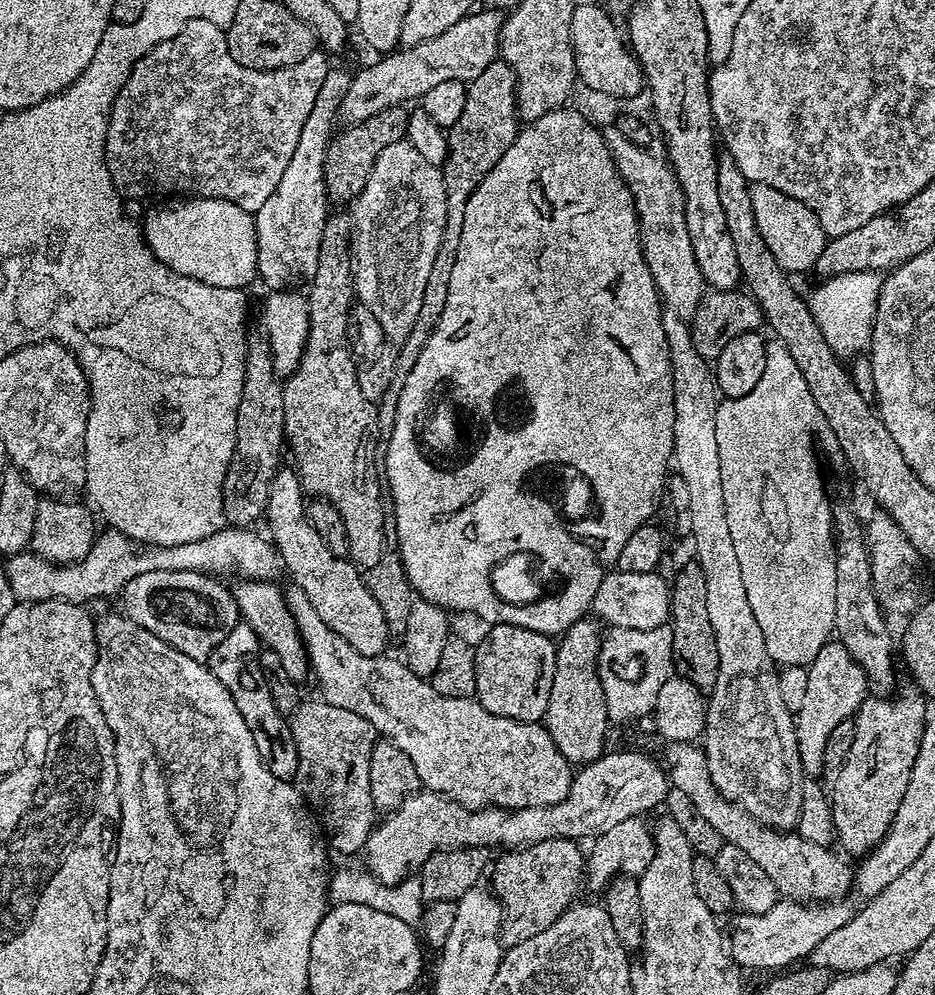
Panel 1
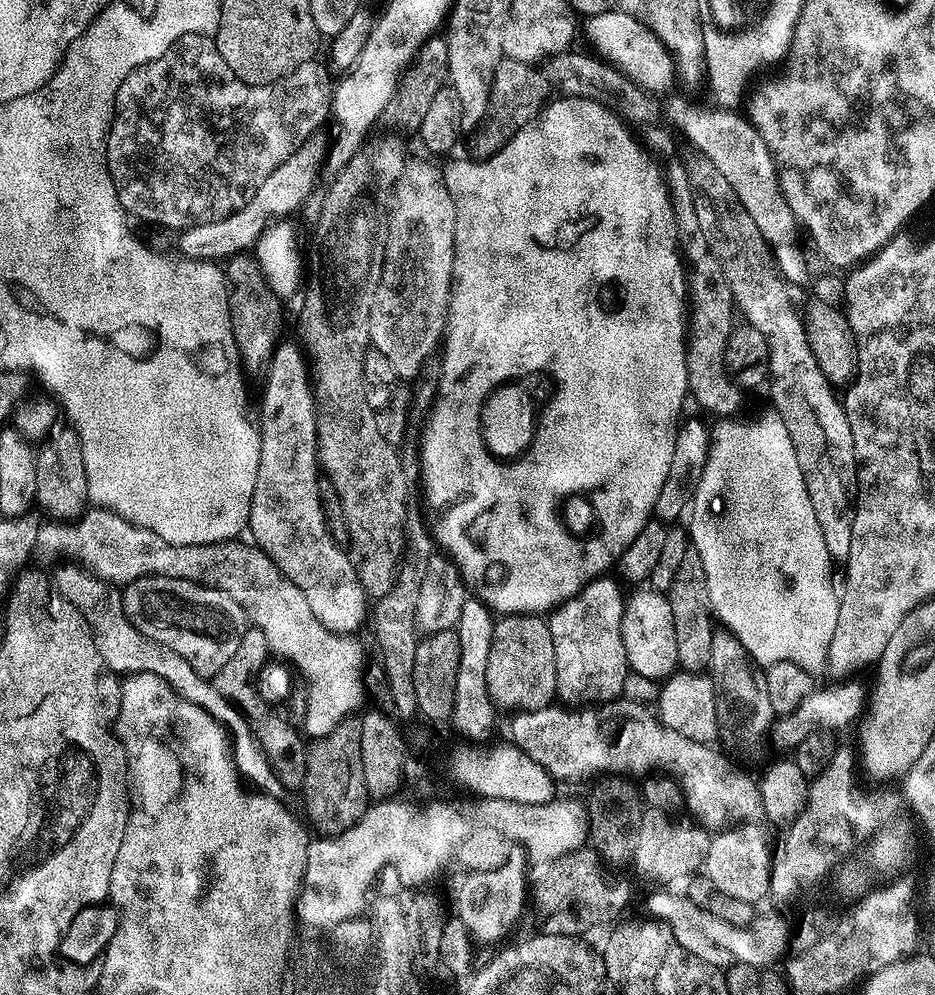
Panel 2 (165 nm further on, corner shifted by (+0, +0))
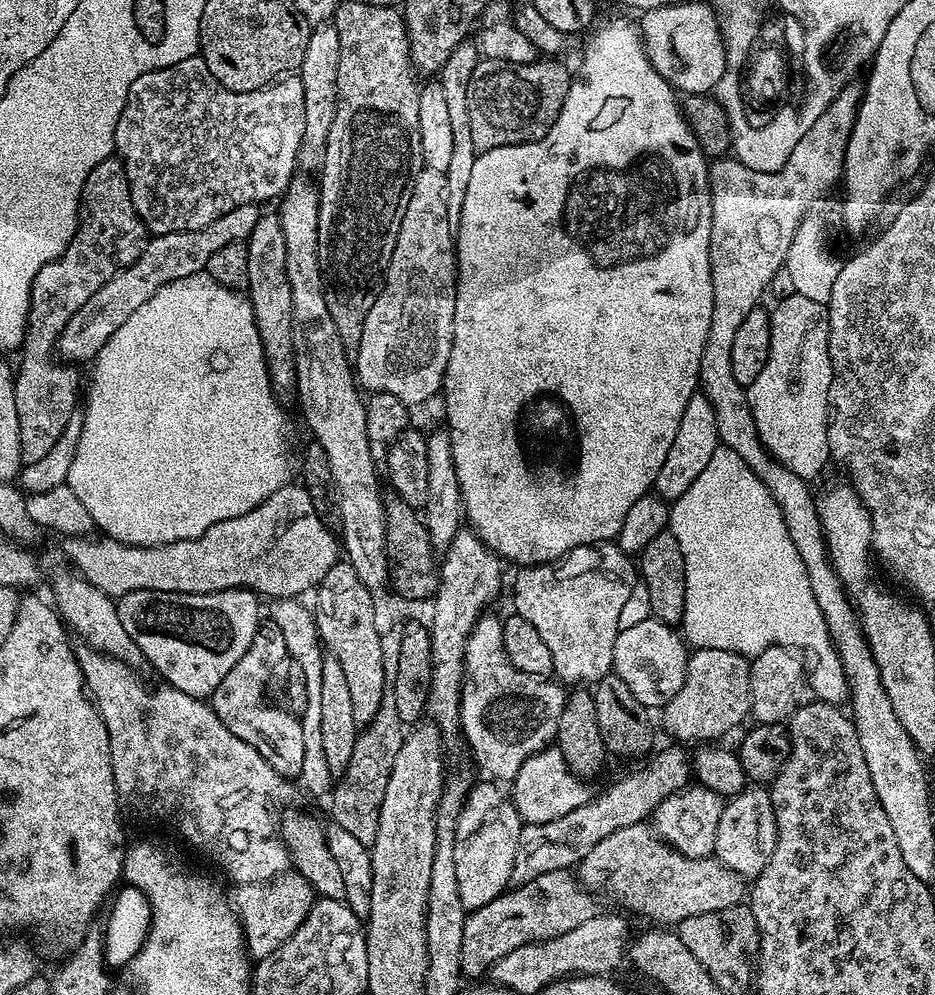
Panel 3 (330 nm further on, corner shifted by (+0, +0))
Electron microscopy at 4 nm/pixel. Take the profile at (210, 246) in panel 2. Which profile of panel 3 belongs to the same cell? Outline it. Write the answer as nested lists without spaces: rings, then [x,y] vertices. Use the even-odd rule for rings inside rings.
[[[255,204],[238,206],[230,210],[230,214],[222,214],[210,226],[202,230],[182,230],[174,234],[162,234],[152,236],[144,247],[144,252],[130,266],[120,269],[102,286],[102,290],[90,294],[80,309],[75,312],[70,322],[62,328],[62,334],[56,339],[56,352],[59,359],[64,362],[71,362],[73,365],[87,365],[96,359],[96,356],[110,342],[110,337],[121,328],[158,290],[167,284],[178,282],[178,278],[190,278],[190,274],[198,274],[205,271],[210,262],[210,257],[222,246],[230,246],[230,242],[239,240],[247,241],[250,230],[254,230],[258,218],[262,215],[261,209]]]

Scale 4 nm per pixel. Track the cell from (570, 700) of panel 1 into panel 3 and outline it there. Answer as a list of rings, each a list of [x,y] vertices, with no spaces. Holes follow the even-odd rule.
[[[619,543],[587,544],[570,550],[551,564],[533,564],[519,569],[512,584],[512,604],[515,615],[526,618],[538,630],[546,650],[550,650],[552,670],[557,681],[568,686],[595,686],[603,676],[613,671],[614,642],[620,632],[618,618],[629,607],[632,587],[638,584],[638,568],[623,552]]]

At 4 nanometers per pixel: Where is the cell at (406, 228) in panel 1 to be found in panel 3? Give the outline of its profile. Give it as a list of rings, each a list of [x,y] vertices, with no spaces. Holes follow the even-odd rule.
[[[423,167],[416,175],[416,181],[410,194],[410,202],[404,211],[402,226],[398,230],[398,242],[394,246],[394,254],[390,258],[386,269],[386,281],[388,285],[381,287],[376,292],[374,306],[370,306],[370,314],[366,314],[366,322],[362,326],[362,342],[354,354],[355,382],[365,393],[385,392],[394,394],[404,404],[415,406],[424,404],[432,395],[439,393],[444,386],[446,366],[450,362],[450,350],[452,349],[452,331],[454,330],[454,306],[456,305],[456,249],[454,247],[454,234],[450,230],[450,222],[446,222],[446,178],[443,172],[433,168]]]

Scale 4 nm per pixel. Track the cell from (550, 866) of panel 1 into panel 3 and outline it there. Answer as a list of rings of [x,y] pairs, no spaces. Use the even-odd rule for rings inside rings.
[[[647,823],[634,826],[622,826],[602,838],[590,854],[578,865],[578,879],[589,892],[601,894],[605,892],[612,900],[617,900],[624,908],[637,912],[640,916],[652,920],[656,926],[676,926],[691,916],[708,916],[711,912],[724,912],[732,908],[740,899],[746,896],[746,880],[734,870],[730,870],[722,861],[715,858],[692,860],[678,850],[674,850],[665,840],[655,835]]]

